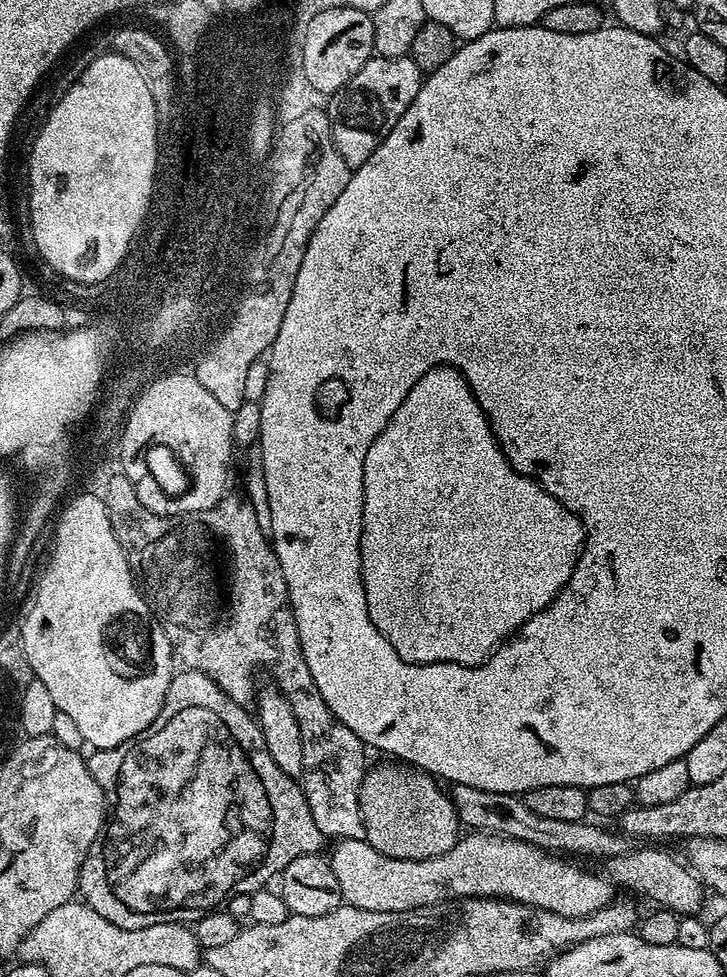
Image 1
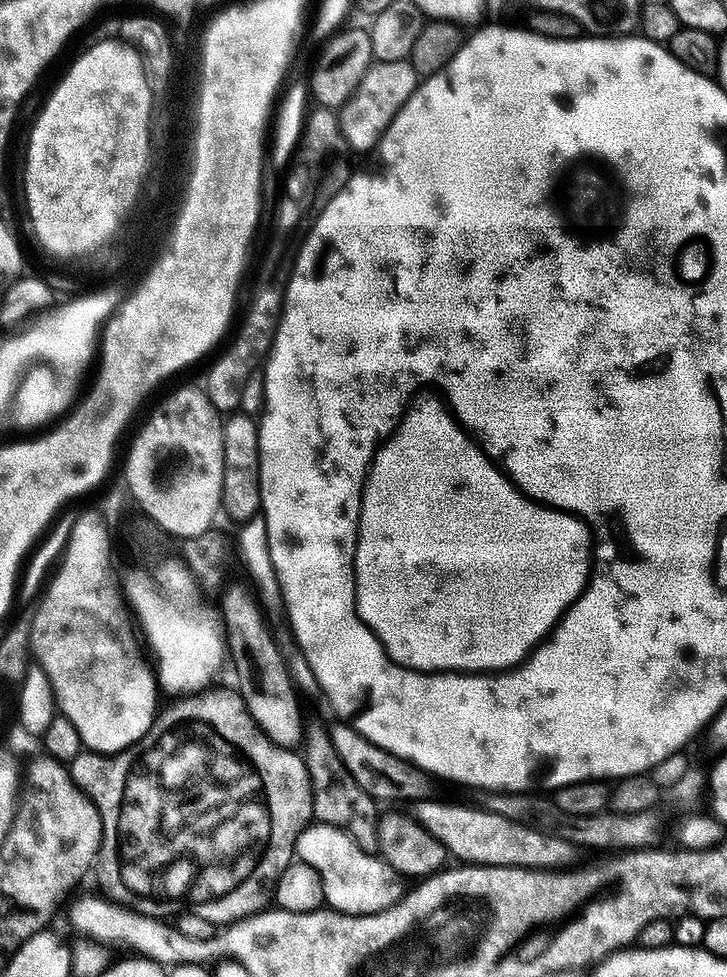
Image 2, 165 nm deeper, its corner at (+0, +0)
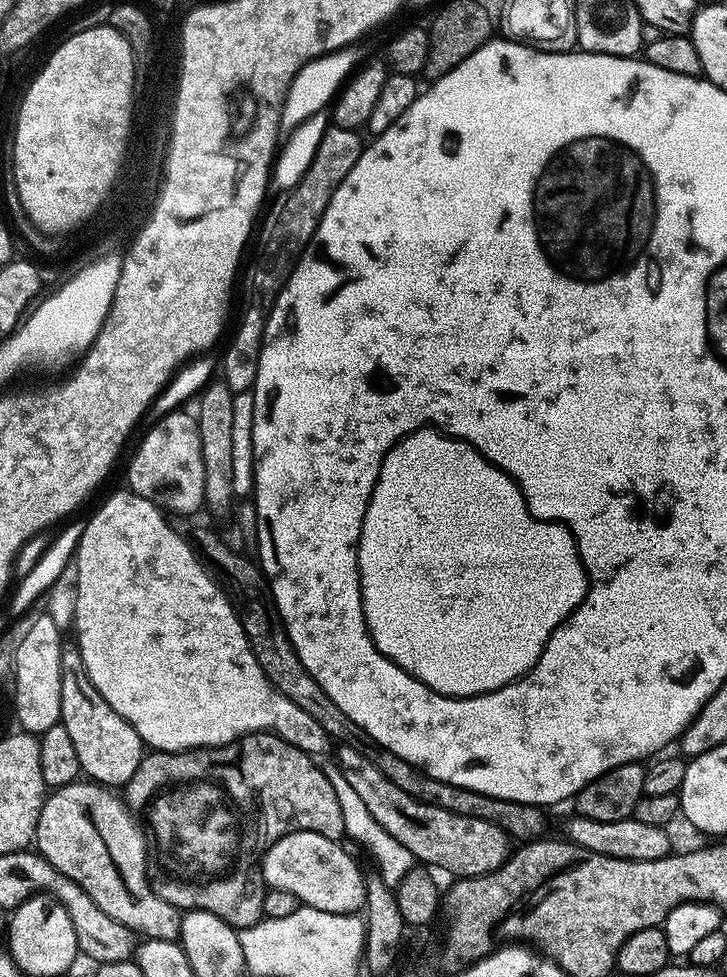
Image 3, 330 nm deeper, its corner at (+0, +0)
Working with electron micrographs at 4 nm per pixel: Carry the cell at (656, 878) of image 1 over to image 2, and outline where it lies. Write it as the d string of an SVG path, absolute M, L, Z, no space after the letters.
M429 798L415 801L414 819L438 842L442 842L449 857L469 864L486 866L506 866L507 868L542 868L554 870L569 863L574 853L574 845L562 838L542 834L533 828L510 822L502 814L490 814L479 806L467 808L464 804L447 804L444 800Z

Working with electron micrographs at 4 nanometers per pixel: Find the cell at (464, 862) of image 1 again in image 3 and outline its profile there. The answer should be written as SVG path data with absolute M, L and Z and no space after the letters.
M292 832L283 836L264 856L264 882L268 888L290 890L301 905L327 912L347 912L356 914L364 906L365 873L360 873L356 860L343 848L343 843L326 838L317 832Z

